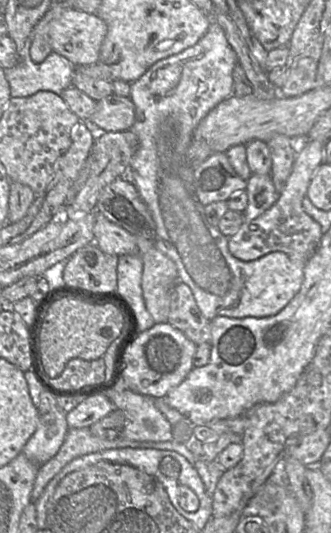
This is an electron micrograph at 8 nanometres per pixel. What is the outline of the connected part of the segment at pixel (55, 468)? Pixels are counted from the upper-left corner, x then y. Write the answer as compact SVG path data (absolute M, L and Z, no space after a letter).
M69 428L58 453L39 467L30 496L30 503L35 503L38 500L51 479L73 459L103 450L127 447L175 451L190 460L193 466L197 460L187 446L178 446L170 442L134 441L122 436L108 440L94 436L89 428Z

